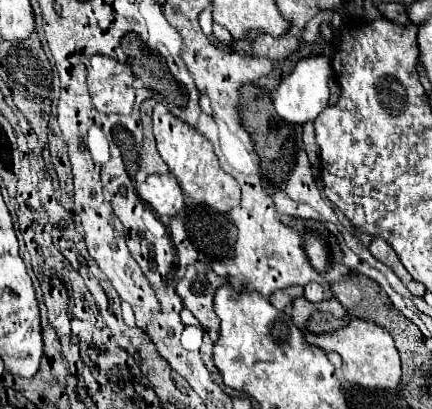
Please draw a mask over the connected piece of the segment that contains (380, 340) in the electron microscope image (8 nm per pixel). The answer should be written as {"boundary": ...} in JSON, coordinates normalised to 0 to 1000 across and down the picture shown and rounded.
{"boundary":[[[817,782],[808,797],[771,812],[771,817],[720,817],[706,812],[706,836],[720,831],[720,846],[734,846],[752,861],[780,861],[794,880],[794,919],[808,939],[831,939],[845,954],[900,954],[914,949],[928,929],[928,885],[924,861],[910,841],[905,817],[850,782]]]}

